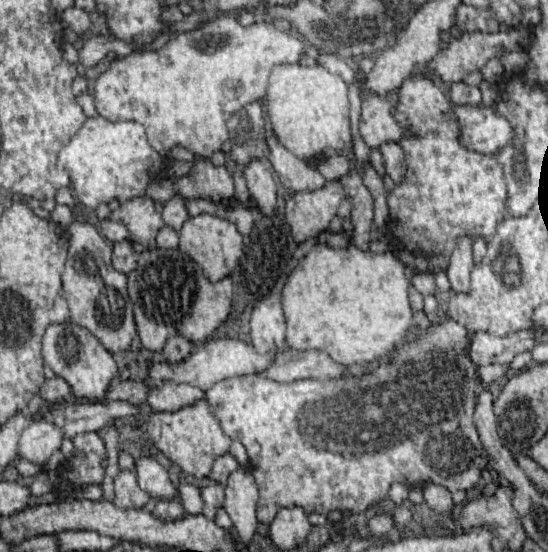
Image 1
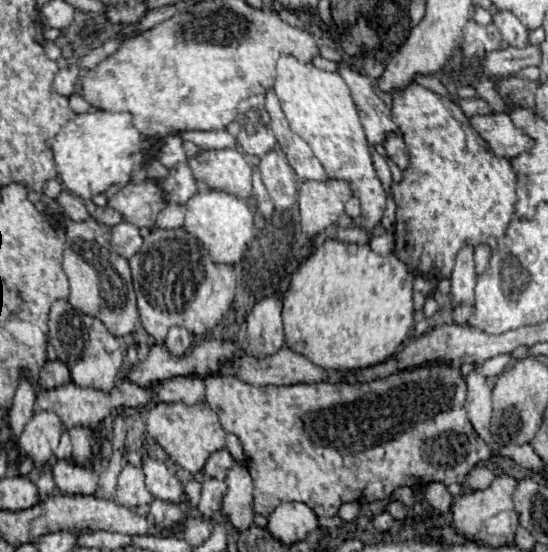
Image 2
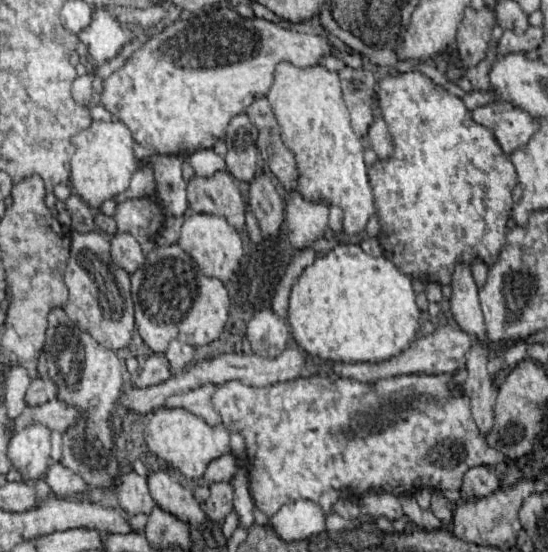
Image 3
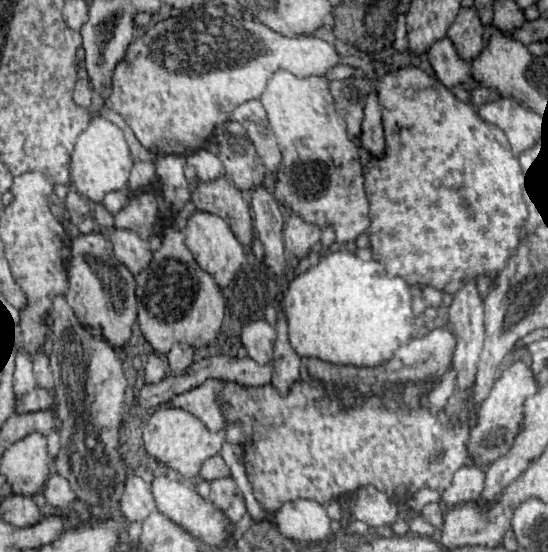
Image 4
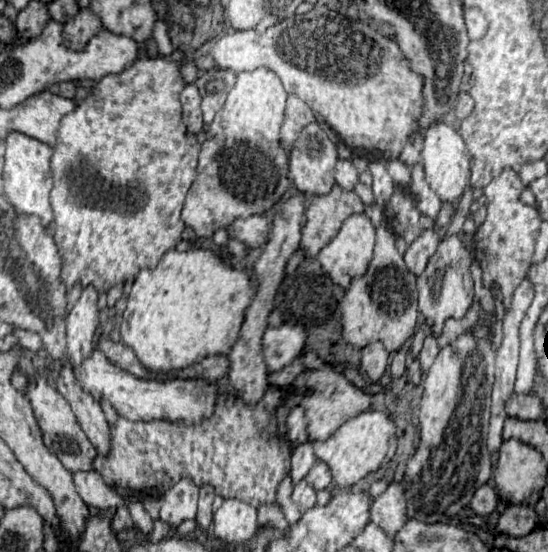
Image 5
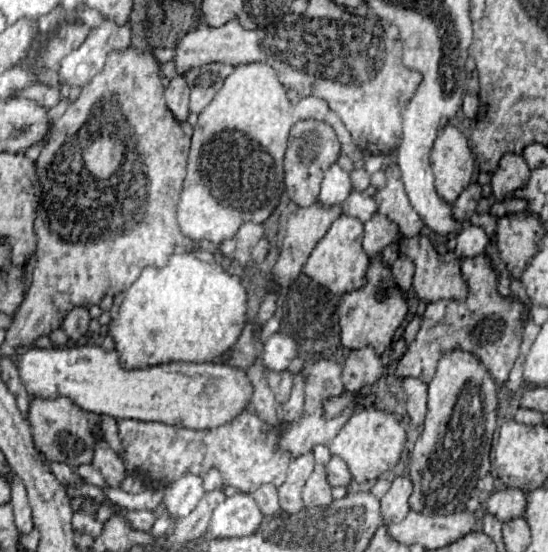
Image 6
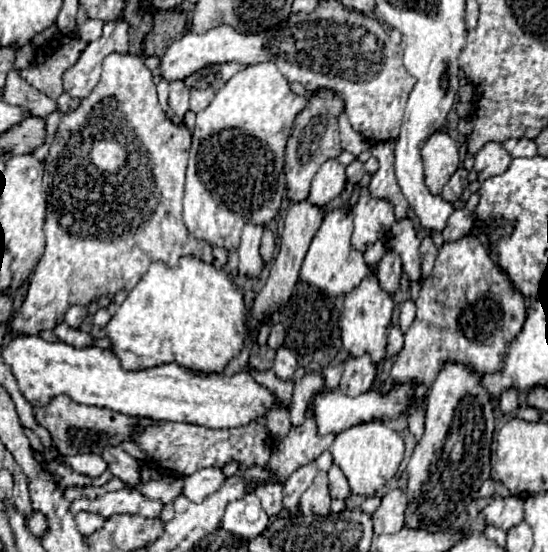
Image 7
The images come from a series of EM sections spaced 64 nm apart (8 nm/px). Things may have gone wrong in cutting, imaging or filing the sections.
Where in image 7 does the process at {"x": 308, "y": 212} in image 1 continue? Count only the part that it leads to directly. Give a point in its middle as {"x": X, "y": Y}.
{"x": 248, "y": 250}

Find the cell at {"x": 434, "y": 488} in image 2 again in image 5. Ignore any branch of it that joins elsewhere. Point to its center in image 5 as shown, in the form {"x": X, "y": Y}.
{"x": 122, "y": 521}

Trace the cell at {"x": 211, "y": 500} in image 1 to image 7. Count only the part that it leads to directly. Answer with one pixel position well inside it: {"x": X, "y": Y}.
{"x": 315, "y": 501}

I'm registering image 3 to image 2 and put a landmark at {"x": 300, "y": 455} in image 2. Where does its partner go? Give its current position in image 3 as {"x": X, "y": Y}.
{"x": 302, "y": 455}

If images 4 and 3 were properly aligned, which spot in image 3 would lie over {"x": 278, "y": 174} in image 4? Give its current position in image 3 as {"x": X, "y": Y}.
{"x": 280, "y": 168}

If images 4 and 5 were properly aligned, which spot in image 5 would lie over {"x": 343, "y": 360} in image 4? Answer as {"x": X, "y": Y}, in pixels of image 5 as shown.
{"x": 182, "y": 361}

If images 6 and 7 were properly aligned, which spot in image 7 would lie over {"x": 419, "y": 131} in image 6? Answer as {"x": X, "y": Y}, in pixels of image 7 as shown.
{"x": 413, "y": 127}

